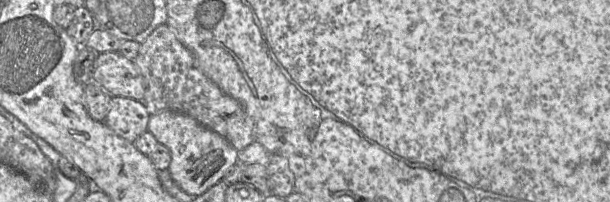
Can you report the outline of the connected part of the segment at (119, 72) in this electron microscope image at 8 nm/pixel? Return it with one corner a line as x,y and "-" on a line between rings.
117,52
99,53
95,60
94,81
112,97
141,101
145,80
136,64

